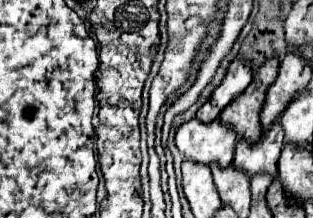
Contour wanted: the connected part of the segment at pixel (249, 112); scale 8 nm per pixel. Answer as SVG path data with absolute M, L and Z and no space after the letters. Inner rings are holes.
M274 57L266 61L256 73L248 89L236 97L222 113L220 113L220 123L232 127L238 135L238 139L248 141L250 145L256 145L260 135L262 135L262 123L260 123L260 111L266 101L266 91L278 77L278 67L280 61Z

